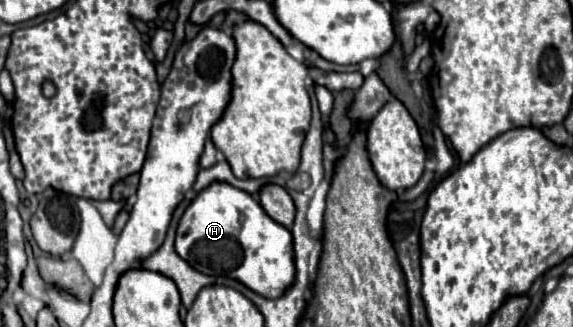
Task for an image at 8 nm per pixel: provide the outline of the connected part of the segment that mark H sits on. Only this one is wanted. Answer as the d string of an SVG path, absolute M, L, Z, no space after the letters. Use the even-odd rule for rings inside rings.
M224 182L204 188L186 208L178 232L176 252L198 272L234 278L266 298L278 298L294 282L292 232L274 222L252 194Z

